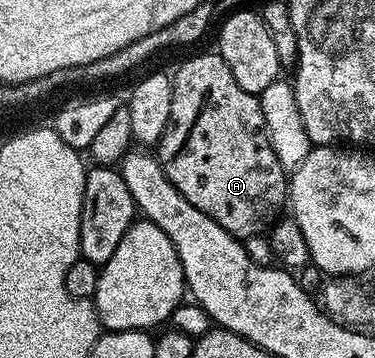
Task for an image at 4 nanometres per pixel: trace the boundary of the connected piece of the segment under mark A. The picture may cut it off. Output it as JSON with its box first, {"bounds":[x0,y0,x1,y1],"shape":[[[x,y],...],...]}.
{"bounds":[156,53,288,241],"shape":[[[217,53],[194,55],[191,59],[184,60],[179,65],[178,72],[173,72],[172,78],[174,81],[172,85],[172,113],[168,117],[168,125],[164,129],[161,141],[156,144],[158,163],[164,169],[168,181],[172,181],[172,185],[176,185],[176,189],[180,189],[180,193],[184,193],[184,201],[196,205],[196,209],[200,209],[200,213],[208,213],[208,217],[212,217],[212,221],[216,221],[216,225],[220,225],[220,229],[232,233],[237,239],[245,241],[269,232],[283,214],[282,206],[283,209],[287,206],[288,175],[270,144],[270,138],[266,132],[266,122],[264,121],[264,109],[260,109],[258,96],[240,89],[236,77],[232,77],[232,69],[228,69],[228,65],[222,60],[222,56]]]}

